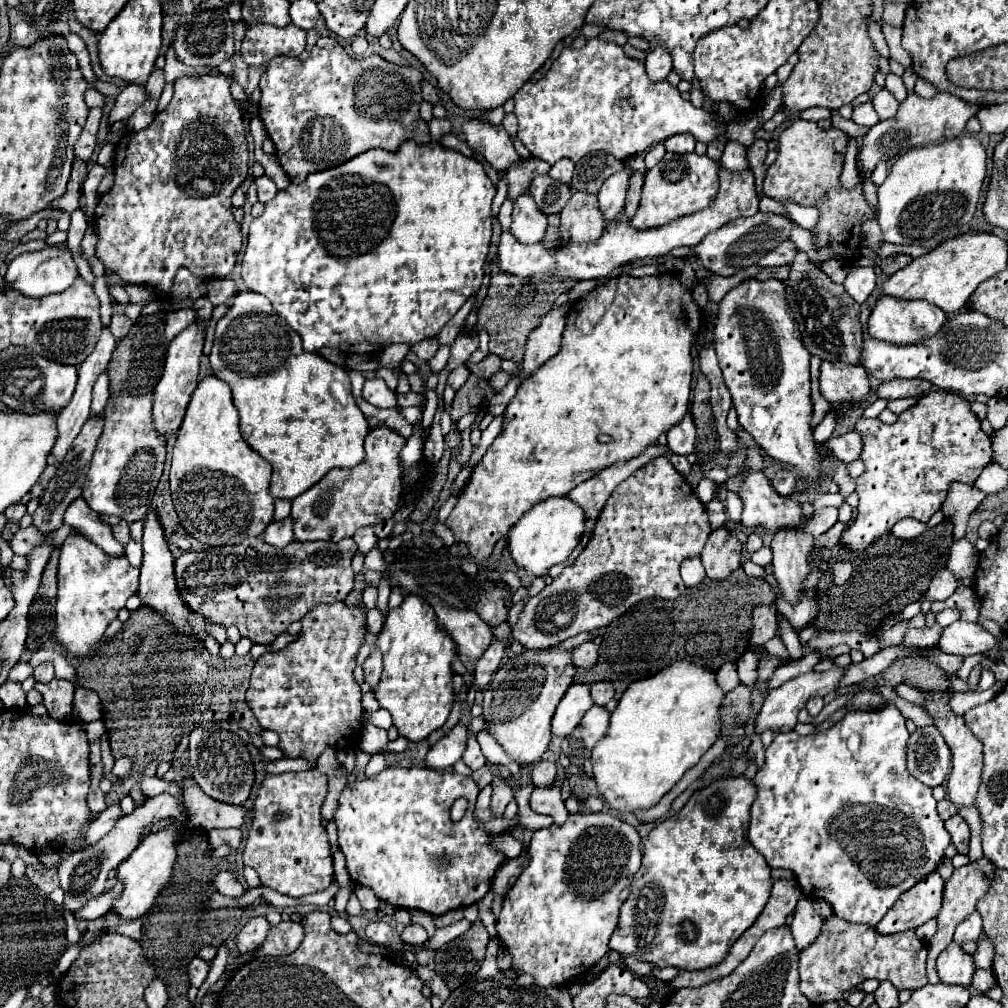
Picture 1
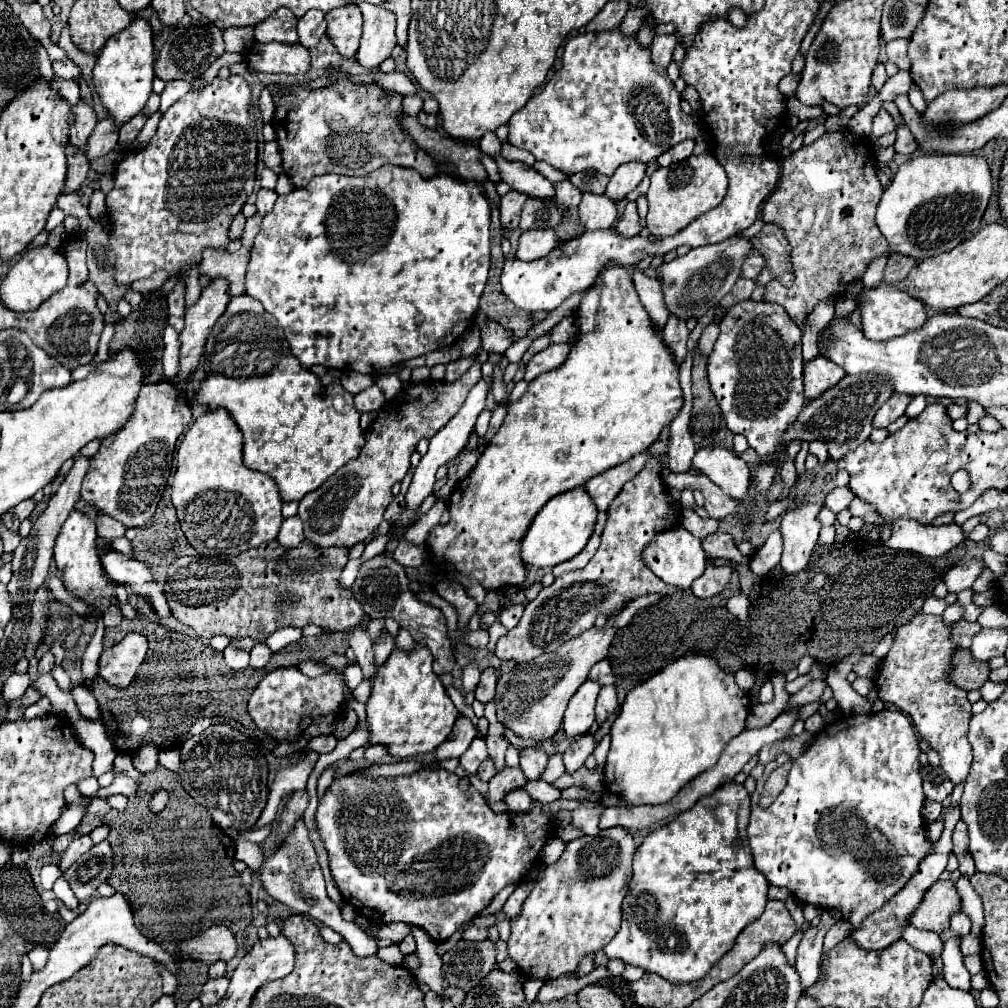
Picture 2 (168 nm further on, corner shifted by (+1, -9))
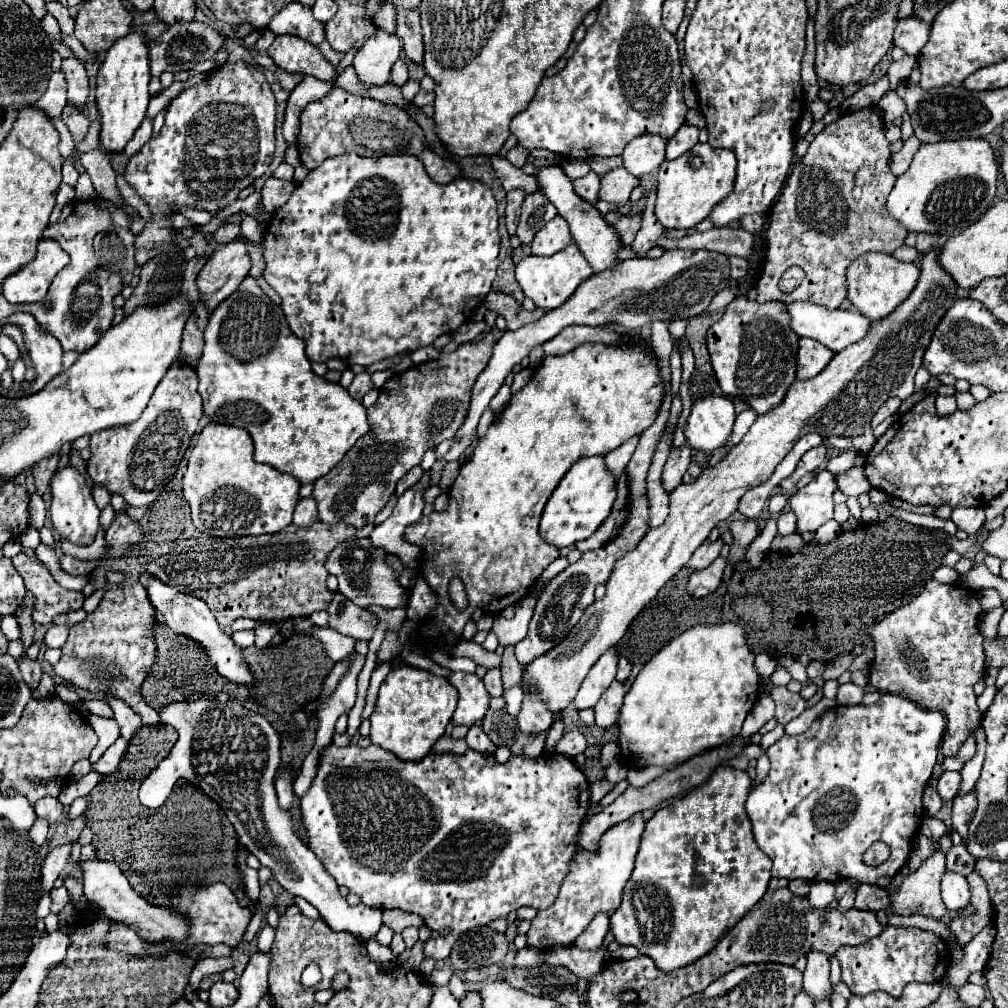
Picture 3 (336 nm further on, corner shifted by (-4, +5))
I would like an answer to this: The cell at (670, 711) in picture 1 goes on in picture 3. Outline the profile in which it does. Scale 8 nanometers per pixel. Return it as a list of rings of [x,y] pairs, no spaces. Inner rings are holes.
[[[697,624],[677,636],[661,652],[657,652],[637,674],[619,716],[619,746],[629,750],[631,758],[623,756],[629,766],[659,766],[669,768],[687,762],[691,756],[703,754],[741,732],[743,720],[759,696],[759,674],[753,666],[753,654],[747,648],[743,628],[727,624]]]

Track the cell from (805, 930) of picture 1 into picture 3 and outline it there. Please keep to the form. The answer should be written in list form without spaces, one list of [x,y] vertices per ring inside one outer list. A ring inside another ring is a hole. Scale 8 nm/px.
[[[813,950],[807,954],[807,968],[803,972],[803,990],[813,998],[829,998],[831,996],[831,984],[829,984],[829,956],[819,954]]]

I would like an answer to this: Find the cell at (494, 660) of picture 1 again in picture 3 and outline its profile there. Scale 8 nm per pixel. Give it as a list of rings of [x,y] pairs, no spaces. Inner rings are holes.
[[[489,668],[485,678],[483,678],[483,684],[485,684],[485,688],[487,688],[487,692],[491,696],[501,696],[503,688],[501,688],[501,672],[499,672],[499,668]]]

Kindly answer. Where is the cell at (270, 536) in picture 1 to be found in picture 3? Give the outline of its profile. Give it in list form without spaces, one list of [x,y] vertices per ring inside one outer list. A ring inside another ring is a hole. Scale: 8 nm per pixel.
[[[303,498],[299,500],[299,504],[295,506],[295,514],[293,514],[293,524],[297,526],[311,526],[317,520],[317,502],[313,498]]]

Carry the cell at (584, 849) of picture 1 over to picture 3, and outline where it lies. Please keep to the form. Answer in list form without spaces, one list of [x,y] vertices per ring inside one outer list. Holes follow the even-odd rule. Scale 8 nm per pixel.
[[[641,814],[611,826],[599,838],[599,850],[591,854],[589,850],[579,848],[575,858],[569,862],[569,872],[561,882],[559,896],[555,904],[547,910],[539,910],[531,920],[531,928],[527,932],[527,946],[539,950],[551,950],[555,946],[571,946],[575,938],[589,926],[595,914],[611,916],[621,906],[621,892],[633,872],[633,862],[637,856],[637,848],[641,842],[641,834],[645,830],[645,820]]]

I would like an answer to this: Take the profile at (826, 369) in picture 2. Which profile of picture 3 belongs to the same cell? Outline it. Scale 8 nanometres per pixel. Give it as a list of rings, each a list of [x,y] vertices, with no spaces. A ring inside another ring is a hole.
[[[799,338],[799,354],[797,354],[797,380],[815,378],[831,360],[835,352],[827,350],[827,346],[819,346],[819,342],[811,342],[807,338]]]

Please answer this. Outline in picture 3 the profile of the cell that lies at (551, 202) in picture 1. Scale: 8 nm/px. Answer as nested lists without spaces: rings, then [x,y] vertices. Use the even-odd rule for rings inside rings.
[[[543,192],[529,194],[521,208],[517,236],[521,238],[523,244],[529,244],[533,240],[535,232],[541,226],[545,226],[549,220],[553,220],[555,216],[557,216],[557,210],[555,210],[555,206],[551,206],[551,202],[545,198]]]

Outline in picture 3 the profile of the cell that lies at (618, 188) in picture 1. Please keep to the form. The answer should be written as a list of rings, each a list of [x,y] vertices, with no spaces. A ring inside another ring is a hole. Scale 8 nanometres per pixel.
[[[643,134],[633,138],[623,152],[623,168],[629,174],[645,176],[659,168],[659,164],[665,160],[665,144],[667,140],[663,136]]]

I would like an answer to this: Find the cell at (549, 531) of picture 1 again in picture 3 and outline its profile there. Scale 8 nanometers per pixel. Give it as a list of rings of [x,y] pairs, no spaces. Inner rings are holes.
[[[603,456],[577,460],[577,464],[573,464],[571,470],[563,476],[559,486],[553,490],[549,502],[545,504],[539,524],[541,538],[555,548],[565,548],[579,540],[587,540],[611,512],[615,496],[615,478],[607,472]]]

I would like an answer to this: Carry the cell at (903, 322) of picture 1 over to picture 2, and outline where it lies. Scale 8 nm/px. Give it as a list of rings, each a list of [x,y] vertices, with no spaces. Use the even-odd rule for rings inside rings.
[[[880,284],[874,288],[862,288],[858,294],[858,308],[862,316],[862,332],[876,342],[890,340],[896,336],[904,336],[916,328],[920,328],[928,316],[924,312],[924,304],[912,298],[904,288],[896,284]]]

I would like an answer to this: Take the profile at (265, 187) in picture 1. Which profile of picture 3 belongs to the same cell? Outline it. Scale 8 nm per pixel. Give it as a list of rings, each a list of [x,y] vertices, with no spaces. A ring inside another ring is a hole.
[[[267,178],[261,194],[263,194],[263,206],[267,212],[275,212],[279,206],[283,206],[291,192],[295,188],[295,182],[287,182],[287,180],[279,180],[279,178]]]

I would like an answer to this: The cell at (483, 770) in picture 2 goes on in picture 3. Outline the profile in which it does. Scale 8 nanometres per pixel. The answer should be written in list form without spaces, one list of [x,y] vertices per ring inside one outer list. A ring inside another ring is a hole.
[[[489,710],[483,718],[483,730],[495,746],[513,746],[519,736],[517,722],[503,710]]]

